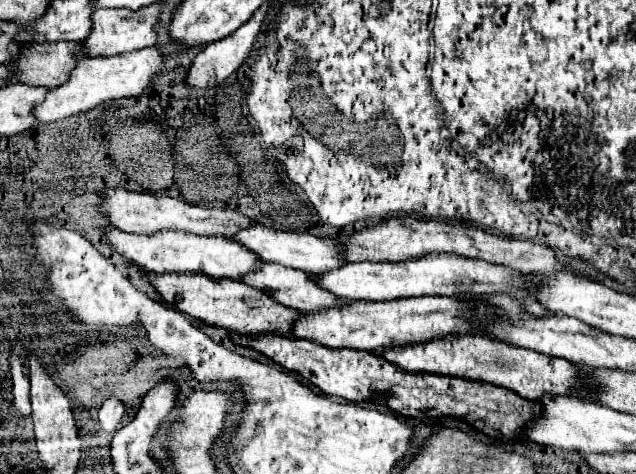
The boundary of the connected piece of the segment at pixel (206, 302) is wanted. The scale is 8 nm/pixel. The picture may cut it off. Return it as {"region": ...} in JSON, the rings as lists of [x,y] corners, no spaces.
{"region":[[[140,269],[148,283],[154,287],[160,297],[172,305],[176,311],[186,313],[194,319],[200,319],[208,325],[224,327],[228,331],[238,331],[238,333],[264,333],[264,331],[276,331],[284,335],[284,325],[296,317],[296,311],[284,309],[282,305],[276,305],[270,297],[264,297],[264,293],[256,293],[256,289],[248,289],[248,285],[240,285],[238,281],[232,279],[212,279],[204,273],[166,273],[166,275],[156,275],[146,269]]]}

